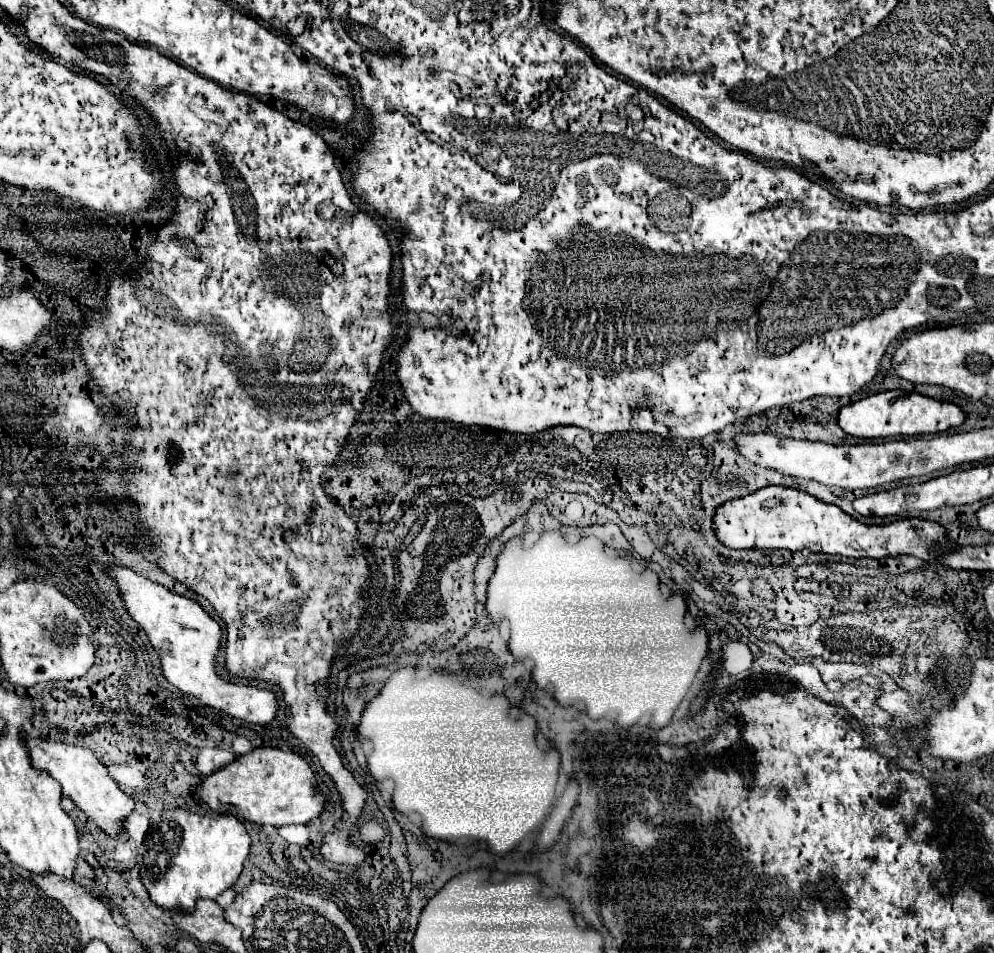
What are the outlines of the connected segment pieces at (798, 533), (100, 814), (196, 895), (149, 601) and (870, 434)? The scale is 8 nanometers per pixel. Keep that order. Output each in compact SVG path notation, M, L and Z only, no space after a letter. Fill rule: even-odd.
M769 485L747 497L727 501L713 517L715 537L731 549L789 549L845 557L895 557L915 555L923 561L935 559L935 547L947 541L943 527L925 519L899 519L891 525L863 525L839 511L839 507L817 501L797 489ZM937 543L937 545L935 545Z
M21 731L21 737L27 745L31 767L35 767L39 771L47 771L53 779L57 779L63 787L63 795L73 799L79 805L79 809L85 811L87 817L93 819L97 823L97 827L101 827L107 835L119 837L123 833L121 823L127 815L131 815L135 803L129 795L125 795L117 787L117 783L109 777L105 765L93 755L91 749L65 745L65 743L57 743L57 741L35 739L25 731Z
M169 811L161 813L159 819L153 819L147 831L145 841L139 847L139 869L141 869L141 881L147 887L149 899L161 907L169 909L173 913L191 913L195 909L197 899L215 899L229 887L233 887L243 871L243 861L249 855L251 837L247 835L245 825L235 815L197 815L191 811Z
M105 565L105 573L115 581L125 611L147 633L149 643L159 655L163 677L179 691L199 699L203 705L219 709L231 717L255 725L267 725L275 719L279 703L275 693L257 687L233 685L215 673L215 655L221 643L221 627L201 609L199 603L153 583L135 571L119 565Z
M883 391L845 405L837 415L837 425L851 437L875 439L875 437L897 437L897 435L923 435L941 433L951 427L959 427L965 421L965 413L947 401L937 401L919 393L905 391Z

